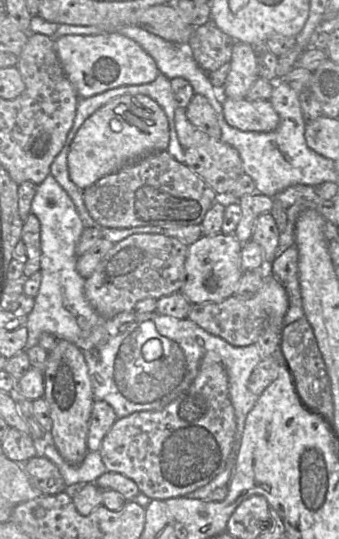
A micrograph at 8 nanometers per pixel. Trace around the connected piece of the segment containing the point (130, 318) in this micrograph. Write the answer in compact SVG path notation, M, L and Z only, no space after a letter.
M49 174L37 185L31 213L40 221L39 272L42 280L34 297L34 307L27 315L26 348L38 345L43 333L74 343L84 355L95 399L107 402L118 418L166 407L189 388L205 354L214 352L228 376L229 397L236 417L236 436L224 471L186 497L205 500L216 488L227 486L234 474L246 417L257 399L248 389L248 381L262 360L258 346L231 345L188 318L176 319L158 312L139 313L133 310L119 313L110 319L102 317L88 302L85 279L76 269L76 246L85 225L72 199L52 175Z

